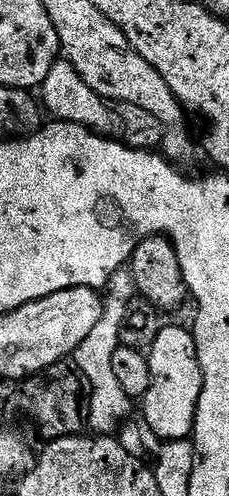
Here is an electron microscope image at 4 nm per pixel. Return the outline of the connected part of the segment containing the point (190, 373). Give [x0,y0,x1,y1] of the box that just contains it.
[141,323,203,442]

